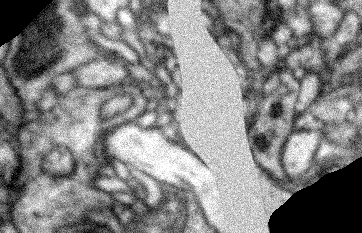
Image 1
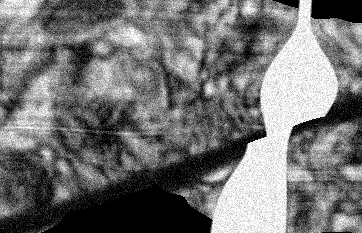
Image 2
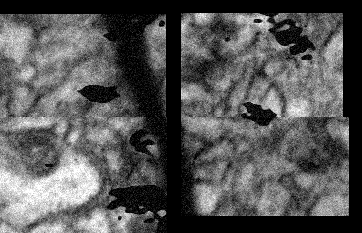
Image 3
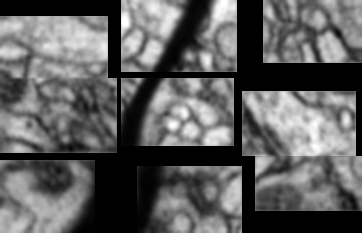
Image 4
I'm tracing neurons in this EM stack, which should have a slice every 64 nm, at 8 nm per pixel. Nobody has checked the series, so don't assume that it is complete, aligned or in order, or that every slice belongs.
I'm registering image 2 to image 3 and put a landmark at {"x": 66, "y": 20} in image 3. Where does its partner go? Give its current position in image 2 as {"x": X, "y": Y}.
{"x": 20, "y": 19}

